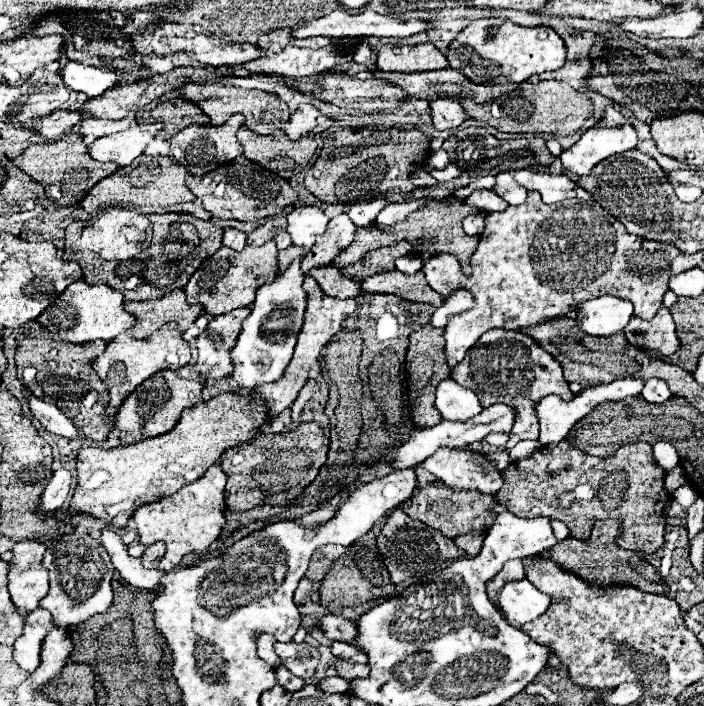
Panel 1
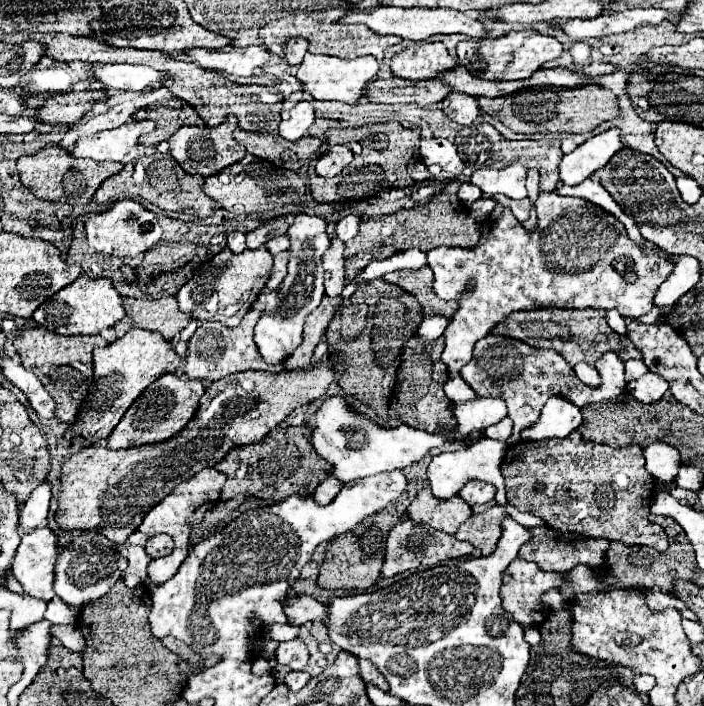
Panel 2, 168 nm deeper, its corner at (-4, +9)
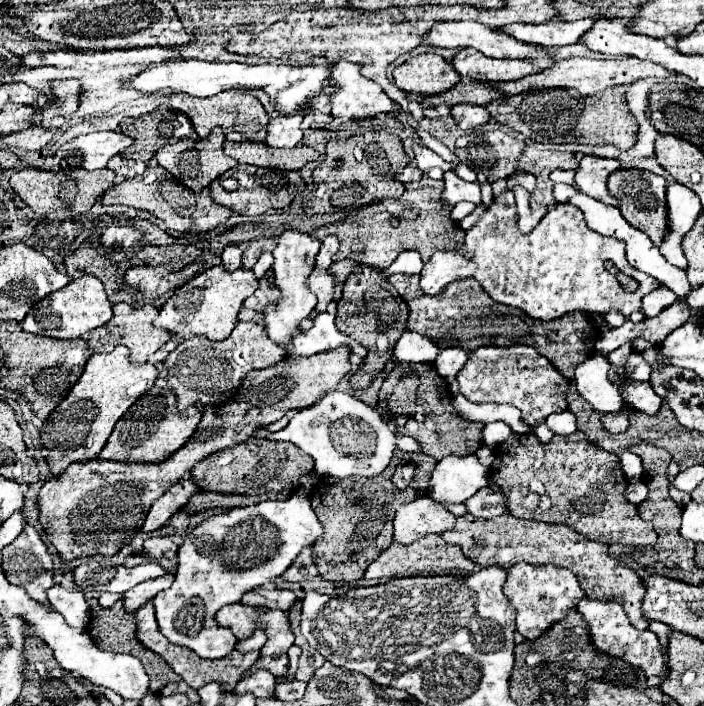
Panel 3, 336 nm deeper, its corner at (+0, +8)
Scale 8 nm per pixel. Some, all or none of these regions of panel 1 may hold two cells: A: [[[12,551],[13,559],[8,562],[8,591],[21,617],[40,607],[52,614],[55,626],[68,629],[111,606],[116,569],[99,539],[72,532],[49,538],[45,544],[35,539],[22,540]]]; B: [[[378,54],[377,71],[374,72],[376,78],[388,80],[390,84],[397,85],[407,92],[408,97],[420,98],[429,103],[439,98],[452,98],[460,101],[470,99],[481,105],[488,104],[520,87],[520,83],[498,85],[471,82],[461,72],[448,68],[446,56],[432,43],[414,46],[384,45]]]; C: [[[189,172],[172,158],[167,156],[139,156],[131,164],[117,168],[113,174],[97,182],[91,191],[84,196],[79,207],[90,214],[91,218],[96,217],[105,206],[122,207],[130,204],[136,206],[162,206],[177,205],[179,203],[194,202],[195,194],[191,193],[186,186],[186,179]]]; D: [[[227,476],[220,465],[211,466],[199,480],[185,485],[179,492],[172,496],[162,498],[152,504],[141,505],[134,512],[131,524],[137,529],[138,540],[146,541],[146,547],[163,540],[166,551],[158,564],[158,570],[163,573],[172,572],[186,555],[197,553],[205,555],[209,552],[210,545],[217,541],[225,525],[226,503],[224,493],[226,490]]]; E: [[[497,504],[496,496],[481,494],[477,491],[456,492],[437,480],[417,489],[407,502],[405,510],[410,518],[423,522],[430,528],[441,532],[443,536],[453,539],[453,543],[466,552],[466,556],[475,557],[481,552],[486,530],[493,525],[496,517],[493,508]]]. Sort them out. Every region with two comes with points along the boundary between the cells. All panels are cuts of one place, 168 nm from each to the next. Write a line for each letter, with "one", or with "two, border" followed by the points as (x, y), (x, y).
A: two, border (45, 544), (45, 551), (41, 562), (47, 570), (48, 590), (39, 600), (40, 606)
B: two, border (447, 67), (409, 73), (377, 70)
C: one
D: one
E: two, border (485, 531), (468, 531), (460, 533), (453, 539)

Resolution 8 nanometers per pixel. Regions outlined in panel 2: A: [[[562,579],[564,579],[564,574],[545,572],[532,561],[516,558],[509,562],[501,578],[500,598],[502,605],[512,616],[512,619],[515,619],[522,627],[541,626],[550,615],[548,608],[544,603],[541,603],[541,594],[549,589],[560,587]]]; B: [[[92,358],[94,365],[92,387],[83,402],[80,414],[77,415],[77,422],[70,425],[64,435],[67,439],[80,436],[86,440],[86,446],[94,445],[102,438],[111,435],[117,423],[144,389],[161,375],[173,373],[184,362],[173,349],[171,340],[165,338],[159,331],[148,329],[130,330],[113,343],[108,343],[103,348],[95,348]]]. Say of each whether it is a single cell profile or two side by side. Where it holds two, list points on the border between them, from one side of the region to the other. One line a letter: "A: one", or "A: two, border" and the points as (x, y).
A: one
B: one

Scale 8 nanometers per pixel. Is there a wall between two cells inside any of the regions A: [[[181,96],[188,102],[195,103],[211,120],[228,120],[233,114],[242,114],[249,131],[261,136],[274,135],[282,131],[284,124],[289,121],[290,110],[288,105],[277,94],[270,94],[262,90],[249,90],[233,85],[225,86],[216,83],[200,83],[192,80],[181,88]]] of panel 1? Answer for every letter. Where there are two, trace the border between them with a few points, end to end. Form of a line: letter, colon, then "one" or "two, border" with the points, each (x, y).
A: one

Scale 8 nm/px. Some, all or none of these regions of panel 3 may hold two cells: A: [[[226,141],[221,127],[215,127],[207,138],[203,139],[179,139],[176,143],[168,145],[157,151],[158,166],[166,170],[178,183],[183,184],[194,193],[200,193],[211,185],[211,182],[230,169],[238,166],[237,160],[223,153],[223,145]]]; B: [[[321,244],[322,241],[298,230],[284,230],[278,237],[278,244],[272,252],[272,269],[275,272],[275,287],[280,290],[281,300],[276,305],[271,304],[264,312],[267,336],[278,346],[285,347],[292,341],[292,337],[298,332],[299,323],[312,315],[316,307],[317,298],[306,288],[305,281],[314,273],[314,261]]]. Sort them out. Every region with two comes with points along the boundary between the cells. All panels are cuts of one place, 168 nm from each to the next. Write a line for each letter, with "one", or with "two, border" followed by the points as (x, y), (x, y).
A: one
B: one

